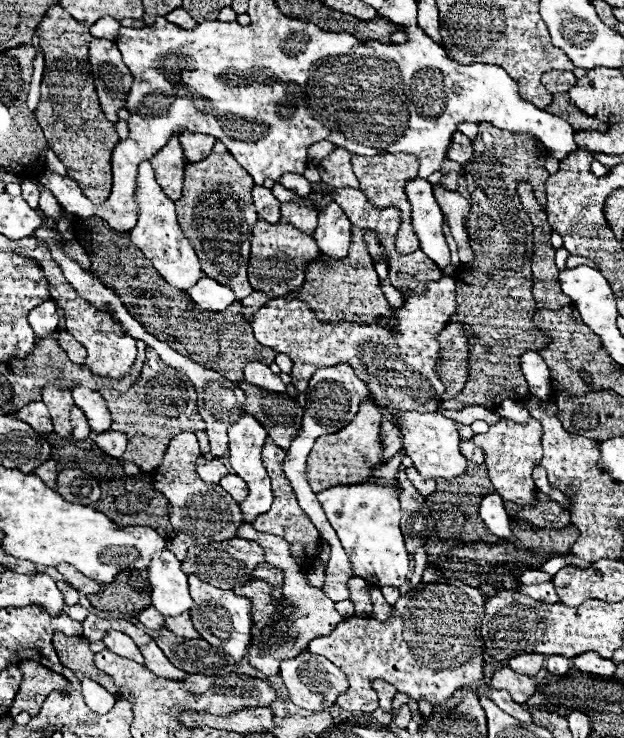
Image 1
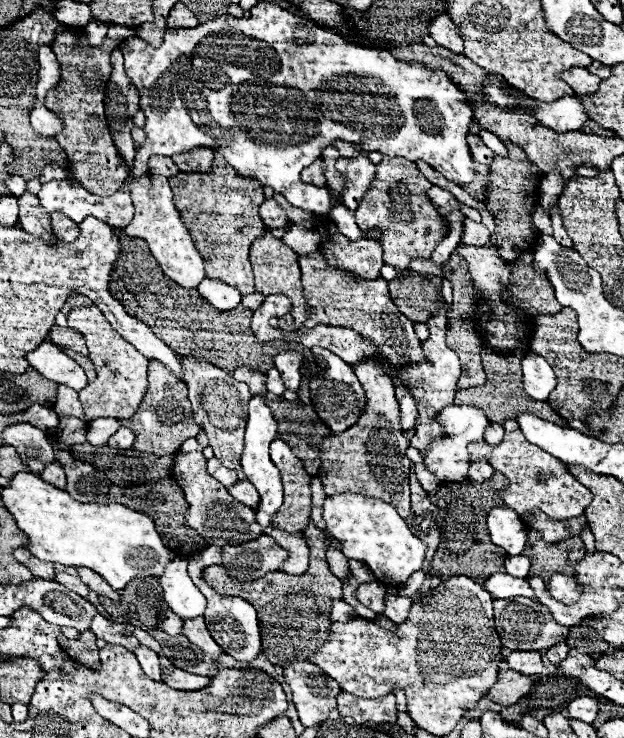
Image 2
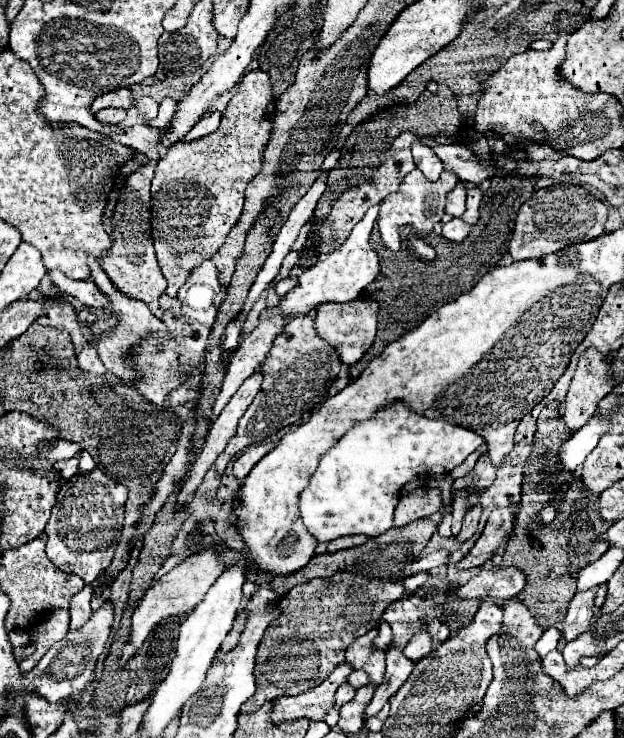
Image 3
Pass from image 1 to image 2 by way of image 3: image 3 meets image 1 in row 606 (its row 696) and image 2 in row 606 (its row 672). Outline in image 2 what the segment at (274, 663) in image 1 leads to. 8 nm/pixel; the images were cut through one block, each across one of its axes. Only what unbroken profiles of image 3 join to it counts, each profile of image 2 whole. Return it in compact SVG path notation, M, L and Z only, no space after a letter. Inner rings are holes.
M342 600L332 602L332 610L330 610L330 620L332 622L348 622L352 618L356 618L356 614L352 612L352 608L348 604L344 604Z

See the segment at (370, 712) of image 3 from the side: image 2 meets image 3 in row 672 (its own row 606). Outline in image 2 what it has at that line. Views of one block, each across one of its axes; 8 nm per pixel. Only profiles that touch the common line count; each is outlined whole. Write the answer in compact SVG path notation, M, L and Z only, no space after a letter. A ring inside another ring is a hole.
M386 594L386 600L384 602L386 602L386 608L382 612L384 618L392 620L394 624L402 624L408 618L408 612L410 612L410 606L412 606L412 600L410 598Z

